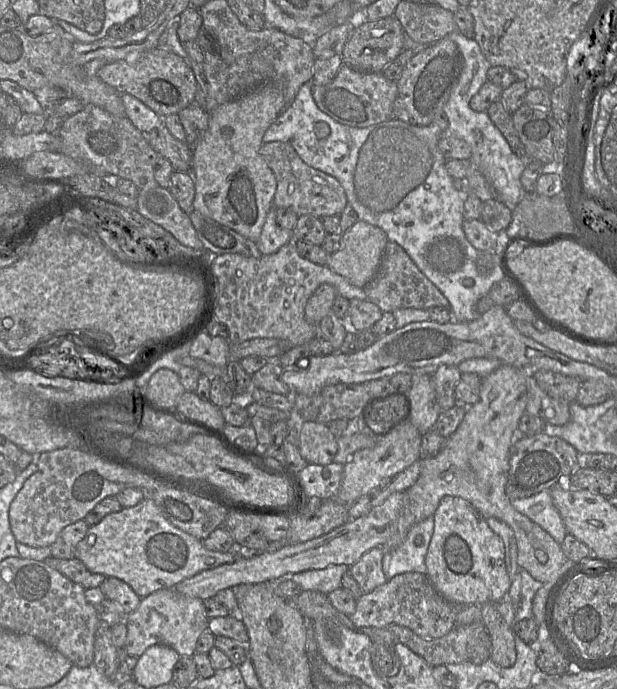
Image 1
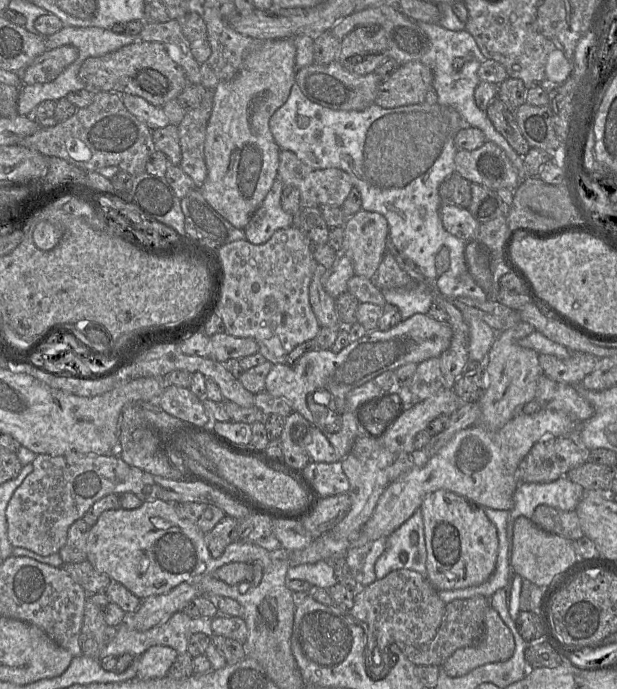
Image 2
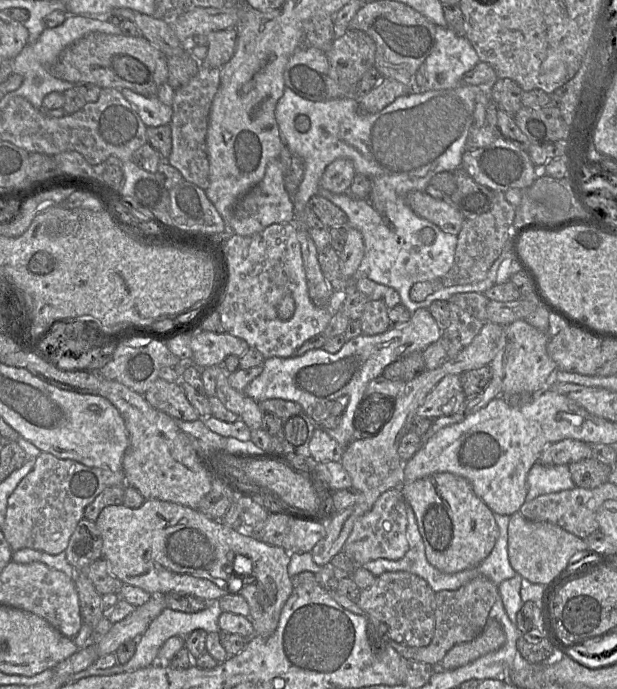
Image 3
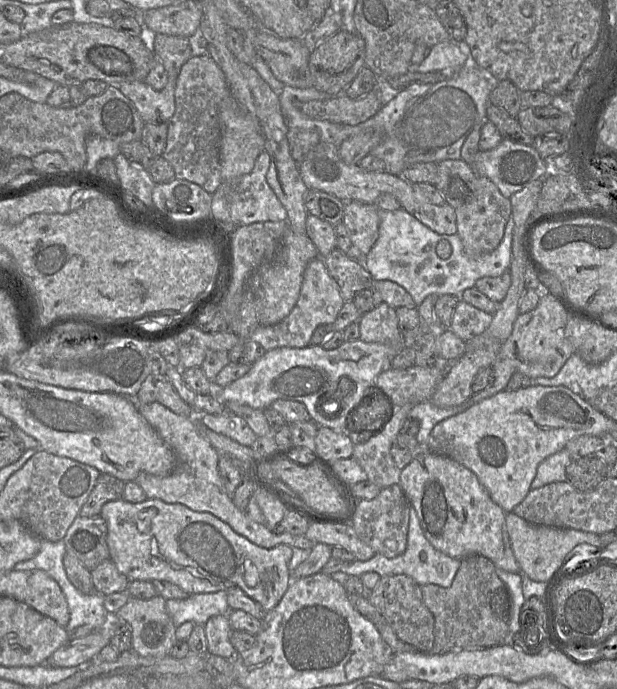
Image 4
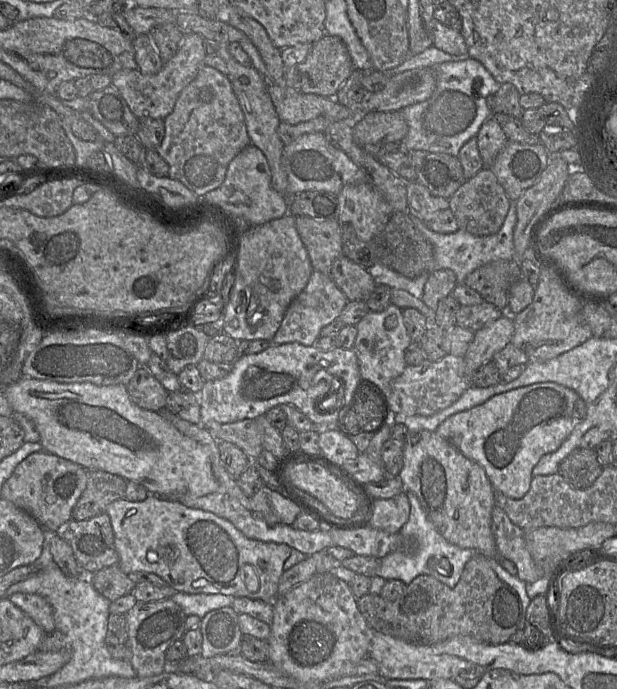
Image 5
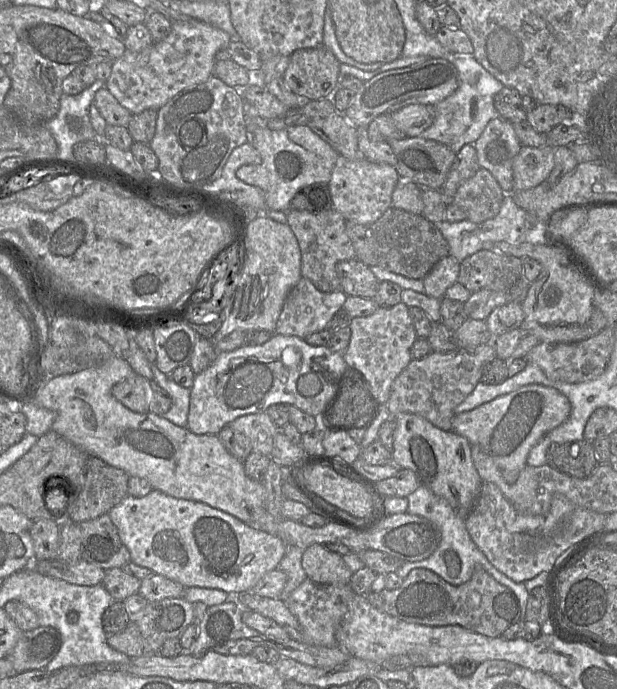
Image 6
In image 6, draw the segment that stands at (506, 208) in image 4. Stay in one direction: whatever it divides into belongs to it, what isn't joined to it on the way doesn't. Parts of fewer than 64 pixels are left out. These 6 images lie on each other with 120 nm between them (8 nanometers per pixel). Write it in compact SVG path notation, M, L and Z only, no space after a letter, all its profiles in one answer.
M480 167L472 177L460 184L451 202L465 212L467 220L479 224L498 214L505 196L491 172Z

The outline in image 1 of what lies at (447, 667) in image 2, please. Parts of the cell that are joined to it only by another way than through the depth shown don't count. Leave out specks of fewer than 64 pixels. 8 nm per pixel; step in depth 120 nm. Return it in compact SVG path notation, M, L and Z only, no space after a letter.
M484 603L480 608L481 621L492 644L490 659L501 667L513 666L517 657L513 632L495 608L494 603Z

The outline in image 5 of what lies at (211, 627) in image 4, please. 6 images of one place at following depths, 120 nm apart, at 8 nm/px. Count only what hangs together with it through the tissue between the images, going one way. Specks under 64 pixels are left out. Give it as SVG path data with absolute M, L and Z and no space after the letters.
M233 607L208 612L201 620L200 629L203 636L202 657L241 655L240 644L244 635Z

